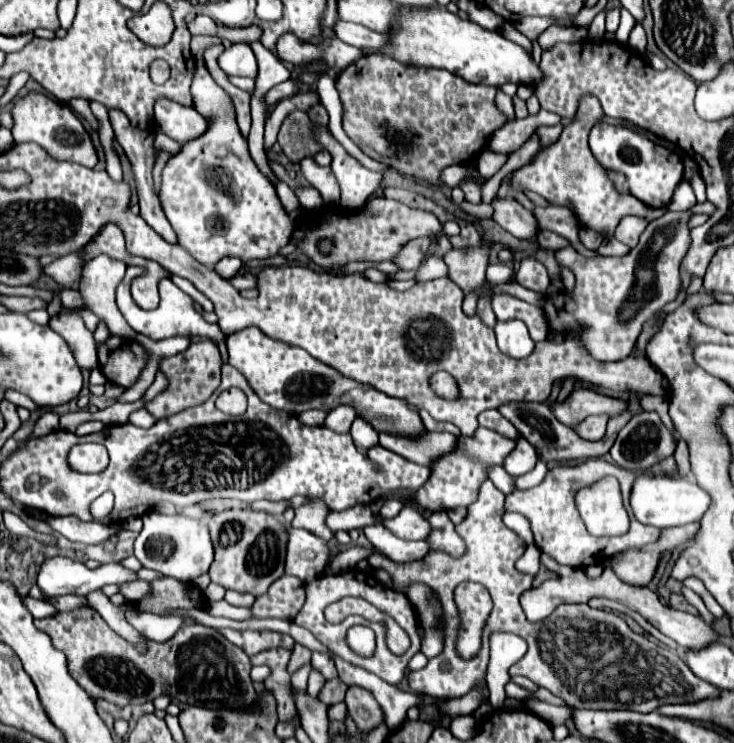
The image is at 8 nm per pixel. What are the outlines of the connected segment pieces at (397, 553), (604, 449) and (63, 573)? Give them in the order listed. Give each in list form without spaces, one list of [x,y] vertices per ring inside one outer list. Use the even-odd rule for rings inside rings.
[[[371,524],[363,528],[367,540],[373,544],[373,548],[377,548],[381,554],[385,554],[387,558],[391,558],[393,562],[413,562],[413,560],[421,560],[427,556],[427,542],[409,542],[409,540],[401,540],[395,534],[391,534],[385,526],[381,524]]]
[[[509,402],[509,404],[501,404],[499,406],[499,412],[521,432],[523,438],[527,438],[527,442],[537,450],[539,454],[539,460],[549,464],[549,462],[569,462],[569,460],[579,460],[581,456],[603,456],[609,452],[609,448],[613,446],[619,430],[629,422],[631,414],[629,410],[625,410],[621,416],[615,416],[609,420],[609,426],[607,426],[607,434],[597,440],[597,442],[587,442],[583,438],[579,438],[569,426],[561,424],[553,414],[551,410],[547,408],[547,404],[543,402]]]
[[[53,556],[41,564],[37,584],[47,596],[85,596],[105,584],[125,584],[135,580],[137,572],[121,564],[105,564],[97,570],[89,570],[83,562],[75,562],[67,556]]]

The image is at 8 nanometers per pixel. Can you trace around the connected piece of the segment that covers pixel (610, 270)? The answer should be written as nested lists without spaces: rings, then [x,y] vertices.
[[[667,210],[661,218],[649,222],[641,234],[639,244],[629,252],[629,256],[599,256],[583,258],[573,246],[561,248],[557,258],[563,260],[567,268],[573,270],[577,282],[571,294],[561,292],[547,296],[545,314],[549,328],[557,332],[555,342],[563,342],[569,332],[579,332],[585,348],[595,360],[613,362],[623,360],[631,354],[643,326],[655,316],[667,302],[675,300],[681,292],[679,266],[691,246],[689,218],[691,212],[671,212]]]

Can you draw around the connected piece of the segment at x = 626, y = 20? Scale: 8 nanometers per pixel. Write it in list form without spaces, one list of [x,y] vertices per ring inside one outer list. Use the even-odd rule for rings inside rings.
[[[622,7],[620,24],[617,31],[615,32],[616,41],[619,43],[626,43],[635,24],[636,21],[633,16],[631,16],[630,13],[627,13],[627,10]]]

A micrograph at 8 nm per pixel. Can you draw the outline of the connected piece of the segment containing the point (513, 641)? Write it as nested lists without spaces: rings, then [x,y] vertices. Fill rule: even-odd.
[[[491,632],[489,638],[491,658],[487,666],[487,686],[489,686],[489,702],[493,708],[503,708],[507,698],[505,684],[511,680],[509,668],[527,652],[525,640],[515,634]]]

